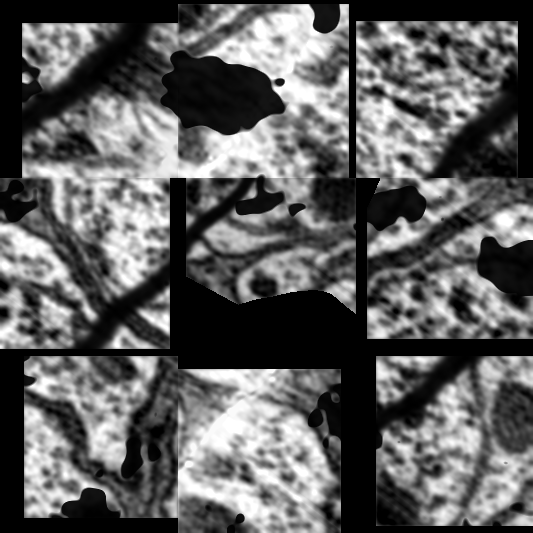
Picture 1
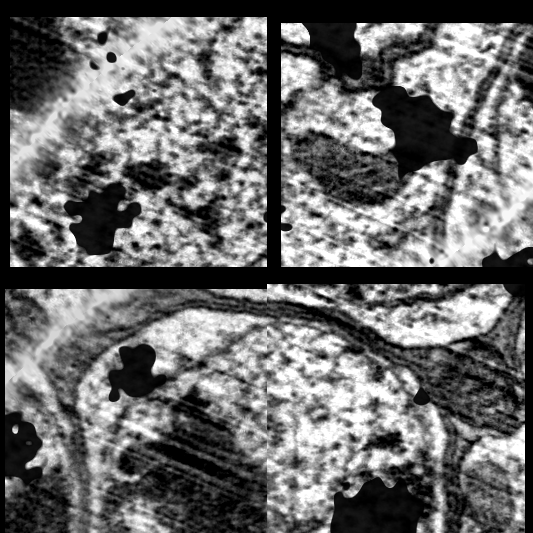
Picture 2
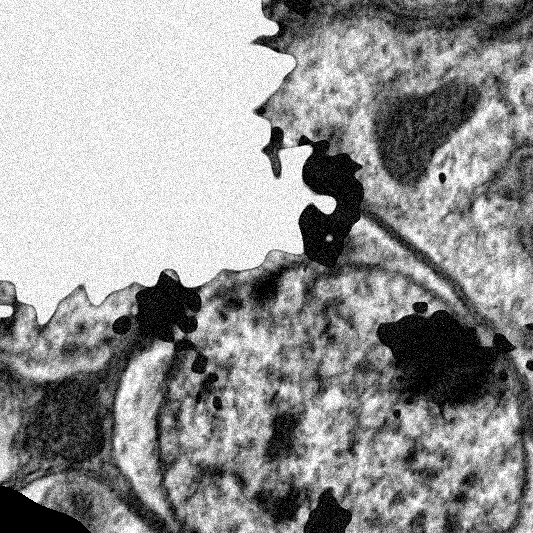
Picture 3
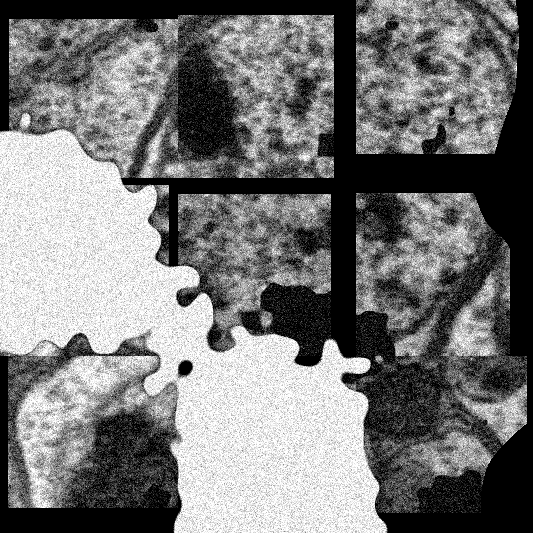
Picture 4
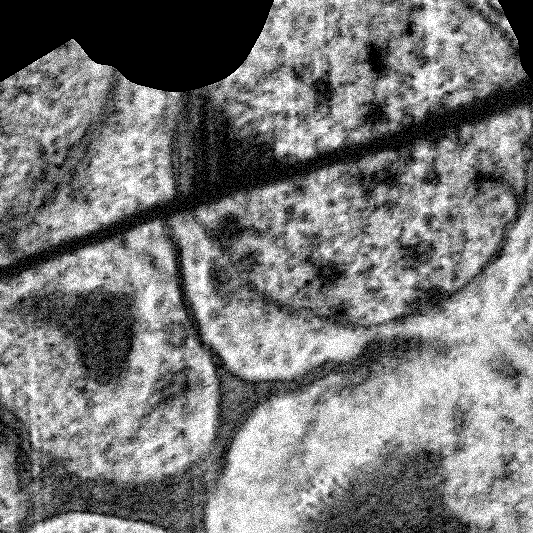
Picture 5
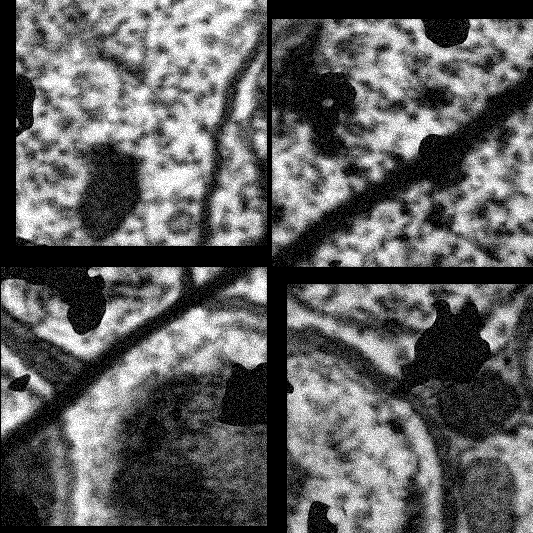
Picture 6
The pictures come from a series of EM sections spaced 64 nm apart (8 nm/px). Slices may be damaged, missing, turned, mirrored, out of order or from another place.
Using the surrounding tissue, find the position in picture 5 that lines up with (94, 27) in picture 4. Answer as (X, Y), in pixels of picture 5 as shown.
(77, 141)

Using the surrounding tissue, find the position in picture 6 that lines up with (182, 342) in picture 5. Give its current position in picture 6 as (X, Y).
(182, 233)

